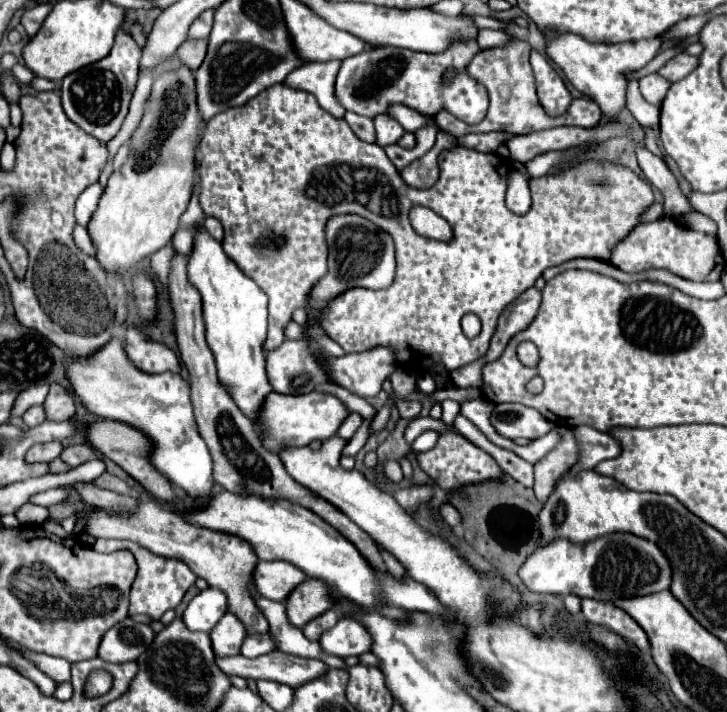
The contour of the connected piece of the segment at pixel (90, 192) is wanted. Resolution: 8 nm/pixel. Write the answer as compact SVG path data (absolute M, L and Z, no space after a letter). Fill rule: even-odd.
M100 182L90 184L80 198L76 200L76 220L80 226L88 228L88 220L92 218L92 212L96 210L96 202L100 200L100 196L104 194L104 186Z

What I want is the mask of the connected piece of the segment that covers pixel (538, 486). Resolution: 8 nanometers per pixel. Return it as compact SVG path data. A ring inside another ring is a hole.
M560 428L560 442L554 450L550 450L540 462L534 464L534 494L540 502L552 494L556 482L578 462L578 442L574 432L568 428Z

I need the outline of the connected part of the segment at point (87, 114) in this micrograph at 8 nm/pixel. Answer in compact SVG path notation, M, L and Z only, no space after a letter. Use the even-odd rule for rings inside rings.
M120 30L114 48L106 58L68 74L60 84L60 100L68 120L72 120L76 126L80 126L86 134L94 136L96 140L104 144L110 142L118 134L128 114L128 104L136 88L140 56L140 46L132 40L132 36Z

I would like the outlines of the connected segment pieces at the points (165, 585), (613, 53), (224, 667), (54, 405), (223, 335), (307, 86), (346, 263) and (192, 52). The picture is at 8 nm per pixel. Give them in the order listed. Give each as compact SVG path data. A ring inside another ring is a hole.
M102 538L100 542L96 542L94 550L104 552L104 554L114 552L114 550L130 550L134 554L134 558L138 562L138 576L136 576L132 592L130 592L130 616L148 614L154 620L160 620L166 610L172 610L182 602L186 590L196 582L196 574L184 562L174 560L174 558L156 556L156 554L152 554L152 552L144 550L142 546L132 544L128 540L104 540Z
M558 34L552 40L544 38L546 42L546 54L548 58L562 68L566 78L572 82L576 90L586 94L590 100L594 100L610 121L614 122L618 112L624 108L626 102L626 84L628 76L632 72L640 72L658 52L662 38L652 40L640 40L640 42L628 42L628 44L592 44L576 34Z
M280 650L258 656L254 660L244 658L244 656L230 656L230 658L216 656L216 666L226 676L236 674L242 678L252 678L252 680L264 678L264 680L272 680L272 682L282 682L290 688L298 688L298 686L322 676L328 670L328 666L322 664L320 660L292 656L292 654L286 654Z
M52 384L50 394L44 402L46 408L46 418L50 420L68 420L76 414L76 404L74 404L74 396L68 394L60 384Z
M204 228L194 230L196 244L188 260L188 278L202 294L206 342L216 358L218 378L228 388L236 406L252 420L258 420L264 398L272 392L266 376L266 320L268 320L268 296L248 278L222 250L222 244L214 240Z
M338 60L310 62L310 64L304 64L304 66L296 68L294 72L290 72L286 78L286 84L314 94L326 112L332 112L332 116L342 118L346 111L338 104L338 100L334 96L334 82L336 82L338 68L340 68Z
M346 214L346 216L334 216L328 220L326 226L326 240L328 240L328 274L314 284L312 292L308 294L308 322L304 330L308 332L310 340L314 340L320 348L322 354L338 358L344 354L344 350L328 338L326 330L322 328L322 314L328 306L330 300L340 296L342 292L350 288L370 288L370 290L380 290L388 288L394 280L394 242L388 232L374 232L378 230L372 222L366 218L360 218L356 214Z
M186 40L180 48L178 48L178 58L180 62L184 62L192 72L196 68L200 68L204 56L206 56L206 48L208 48L208 40Z

